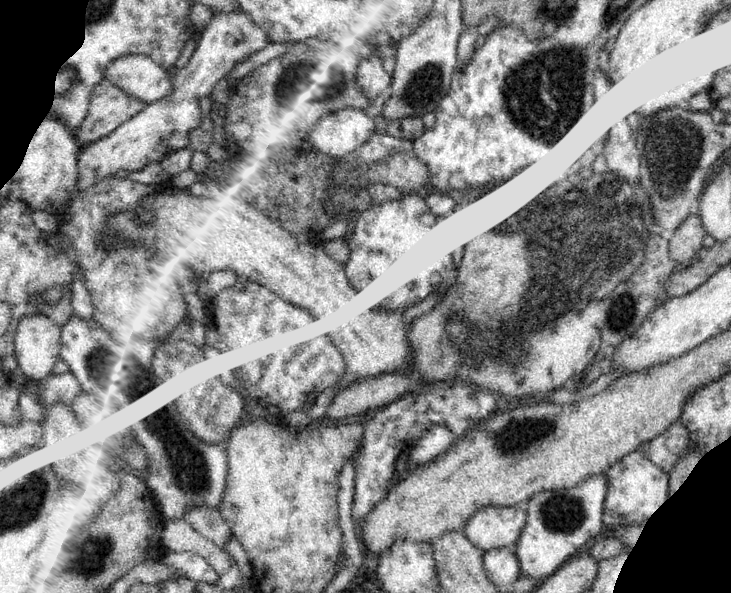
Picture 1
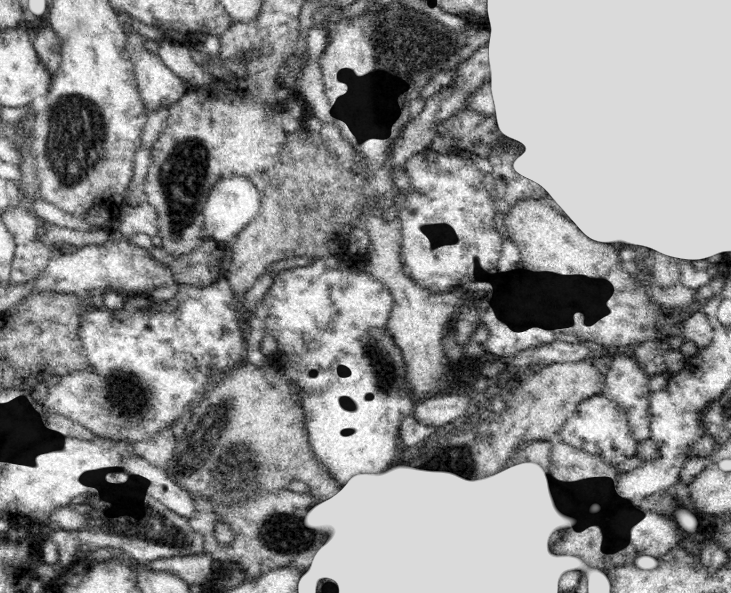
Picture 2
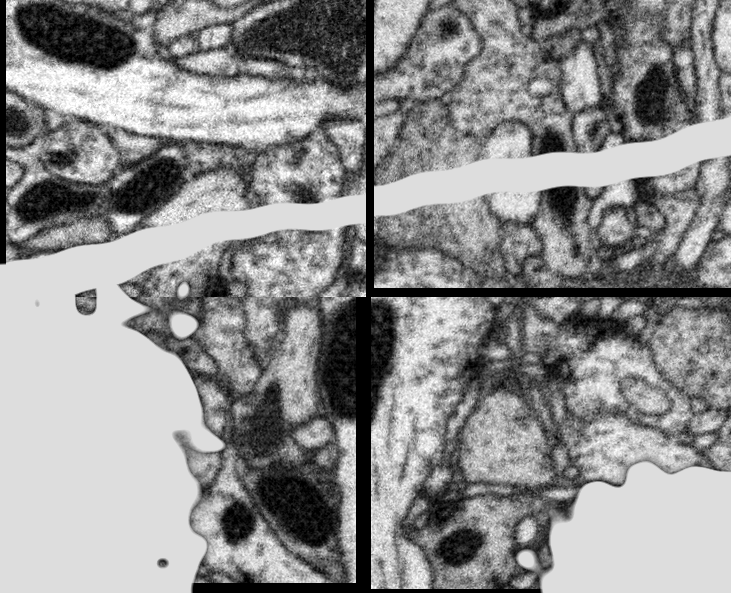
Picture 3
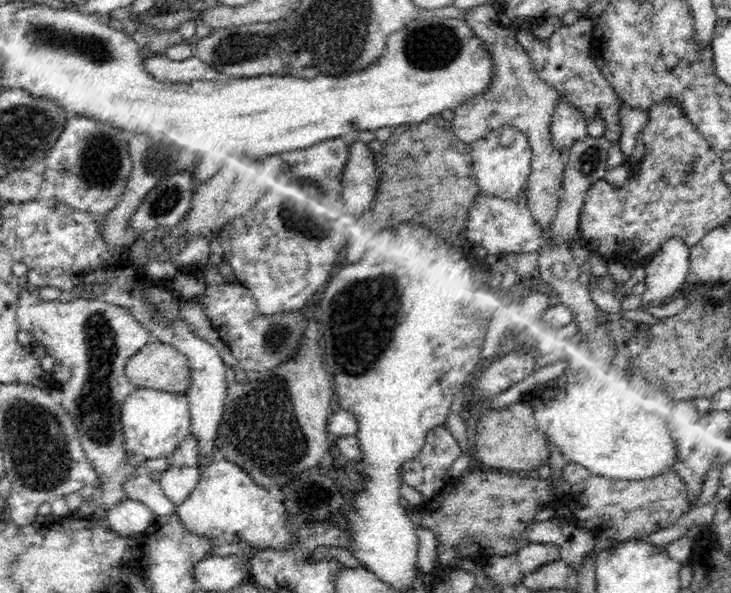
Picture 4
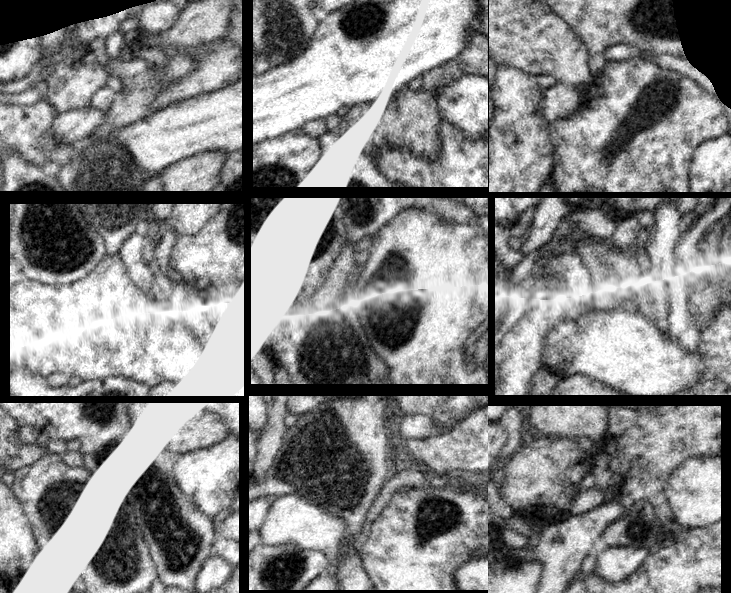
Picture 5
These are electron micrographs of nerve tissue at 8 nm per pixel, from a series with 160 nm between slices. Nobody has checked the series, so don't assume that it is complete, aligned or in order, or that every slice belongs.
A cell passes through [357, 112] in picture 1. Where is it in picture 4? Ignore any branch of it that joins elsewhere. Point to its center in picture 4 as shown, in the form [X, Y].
[502, 159]

